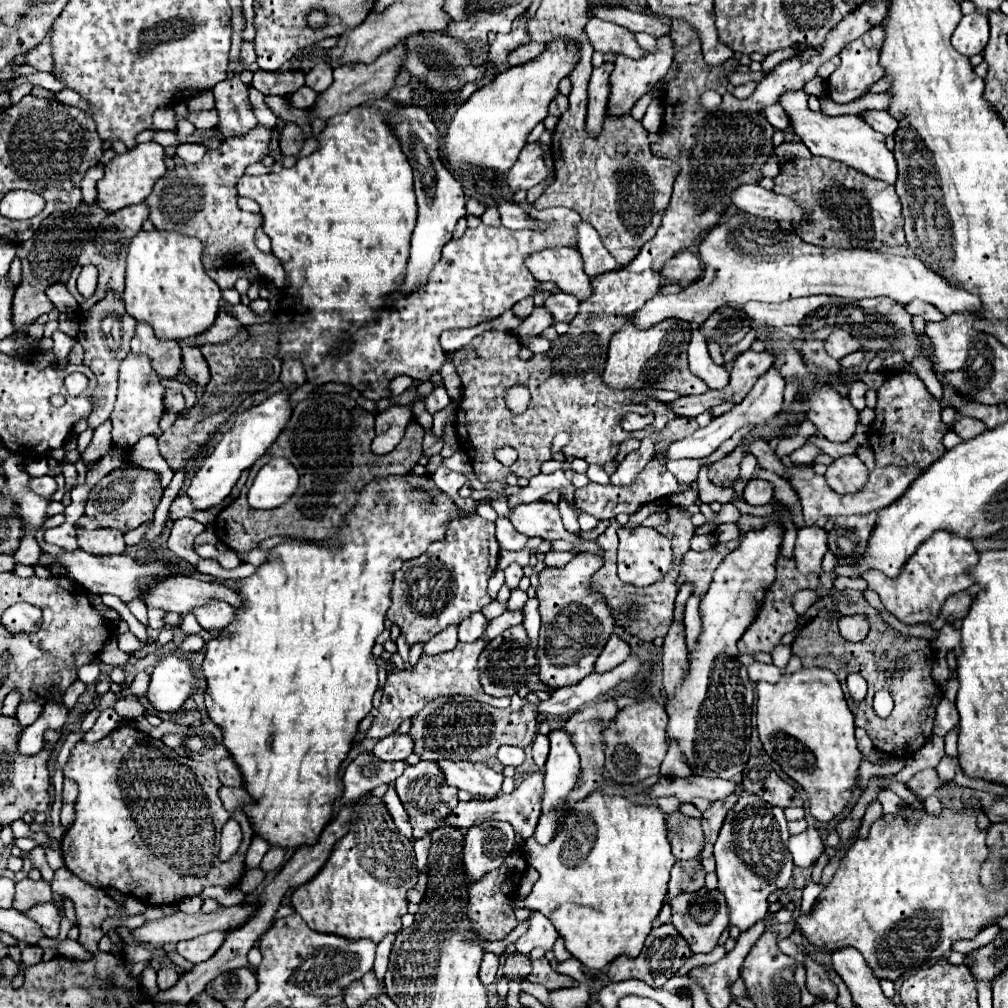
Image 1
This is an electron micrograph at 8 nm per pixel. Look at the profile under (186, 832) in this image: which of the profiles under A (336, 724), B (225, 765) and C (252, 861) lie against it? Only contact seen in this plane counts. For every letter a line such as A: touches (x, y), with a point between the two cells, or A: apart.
A: touches (248, 820)
B: touches (217, 774)
C: touches (245, 853)

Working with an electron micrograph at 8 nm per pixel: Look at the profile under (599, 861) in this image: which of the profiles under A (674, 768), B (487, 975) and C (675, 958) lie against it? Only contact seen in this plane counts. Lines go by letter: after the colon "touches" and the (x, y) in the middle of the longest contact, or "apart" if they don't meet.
A: apart
B: apart
C: touches (632, 956)

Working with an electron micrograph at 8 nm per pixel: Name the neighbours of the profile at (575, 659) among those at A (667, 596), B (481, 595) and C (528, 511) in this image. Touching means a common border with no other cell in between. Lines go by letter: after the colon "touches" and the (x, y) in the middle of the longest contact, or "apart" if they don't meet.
A: touches (601, 594)
B: apart
C: touches (593, 553)

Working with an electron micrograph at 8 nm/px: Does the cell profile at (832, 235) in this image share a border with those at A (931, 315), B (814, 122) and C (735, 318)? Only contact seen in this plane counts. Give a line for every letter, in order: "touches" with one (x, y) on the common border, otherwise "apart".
A: apart
B: touches (854, 168)
C: apart

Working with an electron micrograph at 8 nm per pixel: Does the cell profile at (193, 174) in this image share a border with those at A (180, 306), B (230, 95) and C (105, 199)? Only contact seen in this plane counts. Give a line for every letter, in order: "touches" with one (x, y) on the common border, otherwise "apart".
A: touches (187, 236)
B: touches (244, 133)
C: touches (153, 184)

